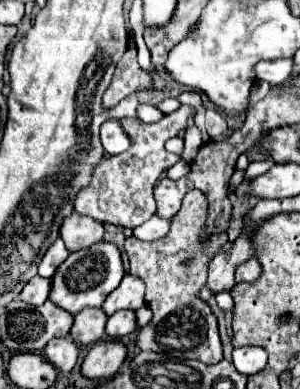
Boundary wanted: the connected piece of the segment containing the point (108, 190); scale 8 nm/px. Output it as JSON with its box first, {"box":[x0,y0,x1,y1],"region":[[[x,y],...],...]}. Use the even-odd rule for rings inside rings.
{"box":[75,104,196,227],"region":[[[183,104],[171,113],[165,115],[157,123],[141,123],[137,119],[121,119],[121,127],[131,139],[131,147],[125,153],[105,157],[99,161],[91,173],[91,183],[75,195],[75,211],[81,215],[89,215],[101,223],[109,221],[119,227],[137,227],[149,217],[155,215],[155,199],[153,199],[153,187],[159,181],[161,173],[175,165],[179,161],[177,155],[169,153],[165,149],[165,141],[178,135],[179,131],[187,129],[187,120],[190,115],[195,115],[196,109]]]}

